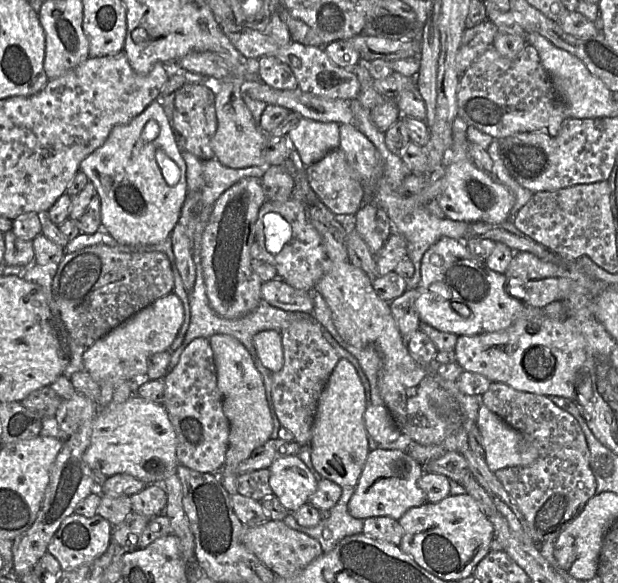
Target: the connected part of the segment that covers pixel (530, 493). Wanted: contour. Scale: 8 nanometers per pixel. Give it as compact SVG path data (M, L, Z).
M493 382L489 386L482 395L482 404L537 448L538 456L530 465L503 468L494 474L524 516L532 541L536 545L556 541L563 528L582 512L596 491L596 479L589 463L589 447L579 423L548 396L516 390L502 382Z

